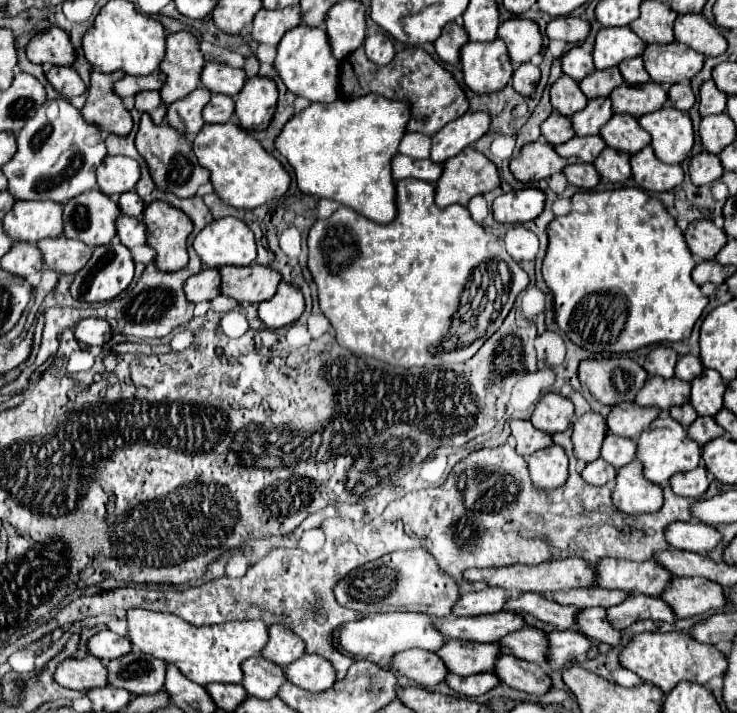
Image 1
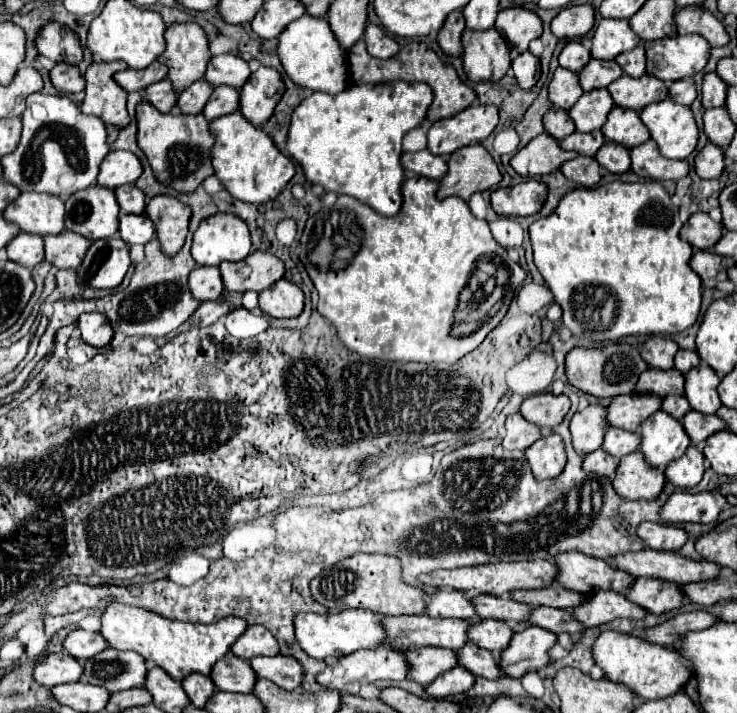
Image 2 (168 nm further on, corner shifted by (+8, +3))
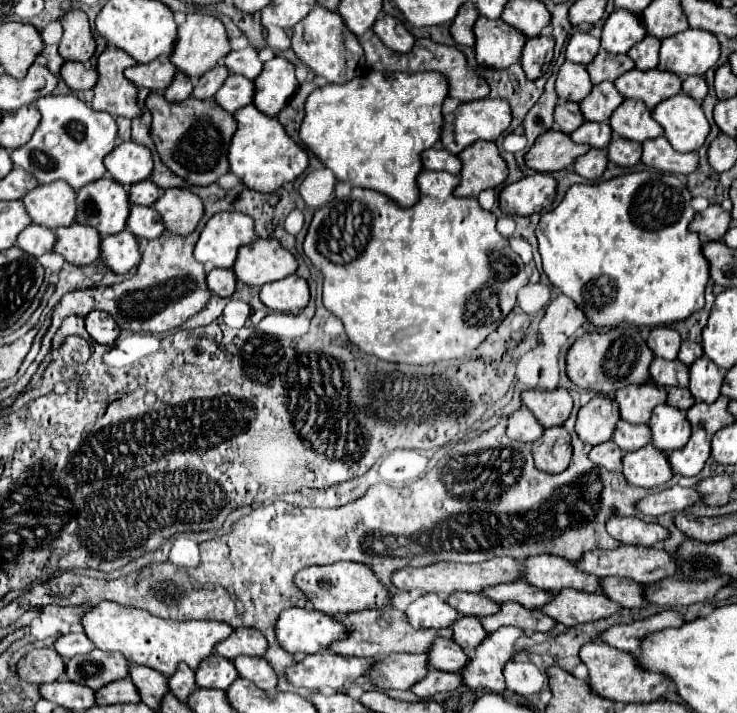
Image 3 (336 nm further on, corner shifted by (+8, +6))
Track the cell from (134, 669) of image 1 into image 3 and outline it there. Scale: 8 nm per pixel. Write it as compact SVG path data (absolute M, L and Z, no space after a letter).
M94 649L86 655L76 655L66 663L64 675L78 683L86 685L90 689L100 689L112 681L118 681L128 675L128 661L122 657L122 653L108 653Z

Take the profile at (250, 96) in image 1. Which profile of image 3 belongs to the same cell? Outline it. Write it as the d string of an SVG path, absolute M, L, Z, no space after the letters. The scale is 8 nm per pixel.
M274 57L268 63L264 63L264 69L254 83L254 105L270 117L276 117L298 89L294 65L284 57Z

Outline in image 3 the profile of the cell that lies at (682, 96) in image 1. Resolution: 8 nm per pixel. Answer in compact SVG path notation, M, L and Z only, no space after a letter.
M688 77L684 83L682 83L682 91L686 95L690 95L692 99L696 101L702 101L706 95L708 95L708 85L706 85L706 79L704 77Z

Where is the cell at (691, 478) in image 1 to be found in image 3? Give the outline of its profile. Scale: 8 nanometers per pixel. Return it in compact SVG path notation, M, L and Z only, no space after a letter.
M696 427L692 431L690 441L682 449L672 451L668 459L676 473L684 477L692 477L702 471L708 457L710 457L710 439L702 427Z

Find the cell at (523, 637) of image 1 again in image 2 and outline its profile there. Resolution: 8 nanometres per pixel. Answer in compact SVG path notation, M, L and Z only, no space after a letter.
M482 620L480 624L474 624L468 628L470 640L478 648L490 650L494 656L506 650L506 644L510 644L512 634L514 634L512 626L502 620Z

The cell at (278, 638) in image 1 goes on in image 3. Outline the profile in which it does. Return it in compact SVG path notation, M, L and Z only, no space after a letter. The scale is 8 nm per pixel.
M234 629L232 635L224 641L220 641L214 651L226 659L234 659L238 655L250 655L250 657L262 657L266 651L268 643L262 637L262 633L258 633L256 629Z

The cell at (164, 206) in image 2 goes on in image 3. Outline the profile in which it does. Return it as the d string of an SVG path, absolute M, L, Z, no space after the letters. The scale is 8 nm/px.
M166 189L164 195L154 203L168 231L178 235L190 235L204 215L204 205L198 195L188 189Z

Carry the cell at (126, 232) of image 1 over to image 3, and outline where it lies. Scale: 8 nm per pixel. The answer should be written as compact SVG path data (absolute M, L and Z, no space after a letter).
M132 207L128 217L128 227L138 239L156 239L164 233L164 223L154 207Z

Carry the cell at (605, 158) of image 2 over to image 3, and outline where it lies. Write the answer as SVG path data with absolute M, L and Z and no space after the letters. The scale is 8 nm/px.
M614 139L608 145L608 159L620 167L634 167L642 157L642 145L630 139Z

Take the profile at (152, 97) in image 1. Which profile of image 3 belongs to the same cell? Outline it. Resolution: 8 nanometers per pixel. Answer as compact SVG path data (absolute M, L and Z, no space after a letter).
M178 71L176 77L174 77L174 81L172 81L172 85L164 91L164 97L168 101L172 101L172 103L178 103L178 101L188 99L192 95L192 89L194 89L194 85L192 85L190 77L186 77L186 73Z

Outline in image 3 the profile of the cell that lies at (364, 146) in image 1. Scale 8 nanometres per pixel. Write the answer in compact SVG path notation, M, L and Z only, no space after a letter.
M370 71L344 85L328 83L308 97L300 139L334 171L338 181L380 191L398 205L410 207L420 197L416 183L422 171L420 155L436 145L442 135L442 105L446 97L448 81L438 71Z

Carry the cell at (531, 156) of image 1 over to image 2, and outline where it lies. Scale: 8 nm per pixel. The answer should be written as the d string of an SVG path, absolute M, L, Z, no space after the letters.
M544 132L532 138L522 150L518 150L518 154L514 154L510 160L510 166L520 176L538 176L558 170L566 160L576 156L576 152L562 150L558 142Z

